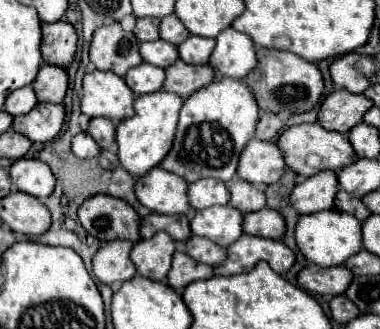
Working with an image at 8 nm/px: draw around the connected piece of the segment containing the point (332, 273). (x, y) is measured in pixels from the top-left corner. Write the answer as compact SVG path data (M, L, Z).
M306 265L300 273L298 273L298 283L302 289L306 289L308 293L318 293L318 295L342 295L350 281L352 281L352 273L340 265L340 267L316 267L316 265Z

